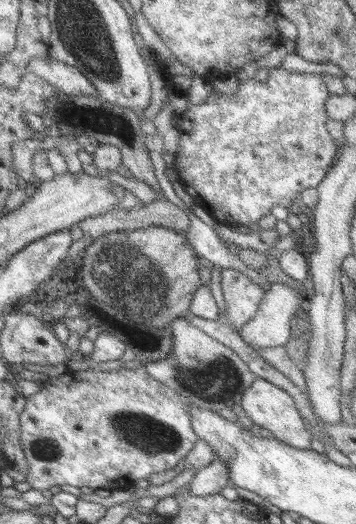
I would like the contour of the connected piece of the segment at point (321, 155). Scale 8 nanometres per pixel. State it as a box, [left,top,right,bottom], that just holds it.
[172,68,338,227]

